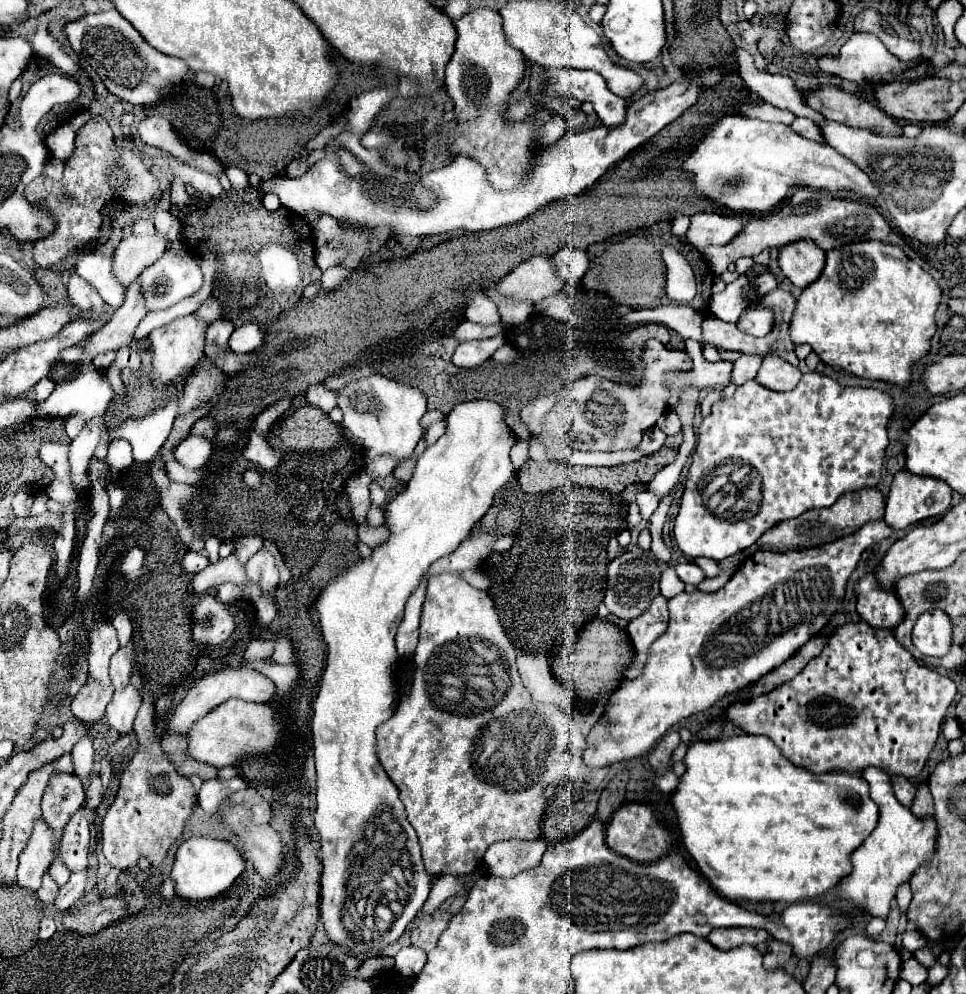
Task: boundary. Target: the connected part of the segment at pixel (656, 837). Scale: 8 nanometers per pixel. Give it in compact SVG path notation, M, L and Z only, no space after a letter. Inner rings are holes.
M639 801L627 803L613 814L607 823L605 840L611 850L615 850L617 854L631 858L635 862L641 862L641 864L659 860L661 856L667 854L669 846L673 844L671 832L659 822L659 818L655 816L651 806Z

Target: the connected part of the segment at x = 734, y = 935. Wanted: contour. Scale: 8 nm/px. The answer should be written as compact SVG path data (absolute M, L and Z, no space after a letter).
M727 928L727 930L713 930L707 940L719 950L731 950L743 944L757 946L769 938L767 930L761 928Z

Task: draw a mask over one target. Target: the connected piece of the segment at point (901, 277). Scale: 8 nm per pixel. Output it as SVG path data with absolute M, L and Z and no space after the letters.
M879 240L847 244L827 252L821 278L809 284L797 298L795 318L791 320L791 340L795 344L809 344L825 364L839 372L867 380L885 380L905 388L907 382L911 382L913 366L931 350L939 302L939 284L919 264L909 260L899 246L883 244Z

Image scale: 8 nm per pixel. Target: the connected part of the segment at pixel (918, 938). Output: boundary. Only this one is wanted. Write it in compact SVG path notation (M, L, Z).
M907 930L907 932L903 932L903 946L909 952L915 952L915 950L923 948L925 944L927 944L927 938L919 930Z

